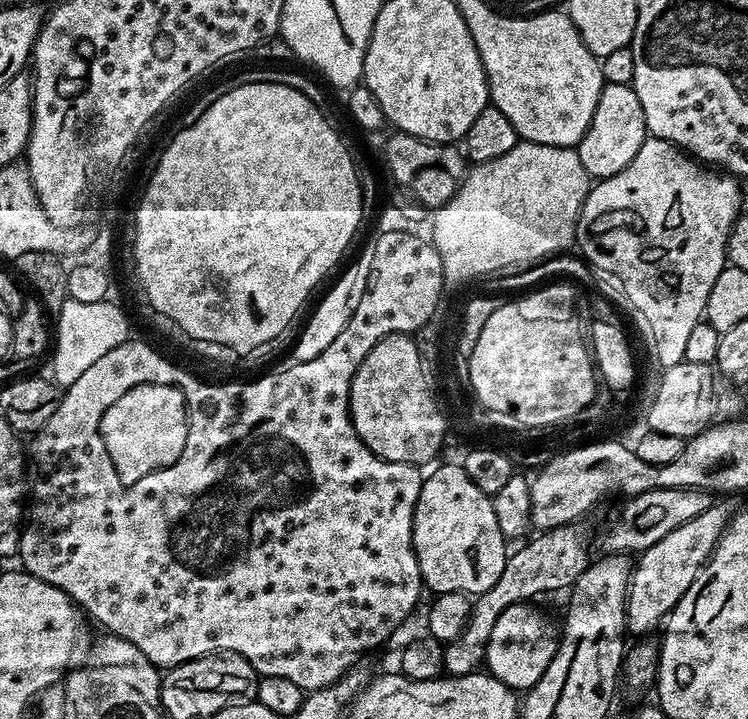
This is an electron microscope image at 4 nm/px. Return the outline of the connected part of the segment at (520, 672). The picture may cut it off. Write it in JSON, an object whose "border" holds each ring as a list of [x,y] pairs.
{"border":[[[525,602],[511,604],[498,614],[498,622],[494,622],[494,630],[484,647],[484,664],[494,678],[498,678],[507,688],[527,690],[533,688],[546,674],[546,666],[554,658],[558,647],[558,628],[551,624],[535,605]]]}

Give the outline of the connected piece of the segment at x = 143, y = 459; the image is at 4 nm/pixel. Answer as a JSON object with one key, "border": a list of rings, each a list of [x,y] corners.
{"border":[[[139,384],[107,408],[99,423],[107,454],[123,485],[134,485],[181,457],[188,433],[188,412],[183,389],[169,384]]]}

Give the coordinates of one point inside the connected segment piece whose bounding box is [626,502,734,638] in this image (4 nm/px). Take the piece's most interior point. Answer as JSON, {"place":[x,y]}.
{"place":[665,571]}

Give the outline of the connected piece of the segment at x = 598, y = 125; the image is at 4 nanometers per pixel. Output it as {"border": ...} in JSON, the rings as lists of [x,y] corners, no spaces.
{"border":[[[605,84],[594,110],[594,118],[578,145],[582,166],[586,166],[589,177],[605,180],[618,174],[618,170],[626,170],[626,166],[634,162],[634,154],[638,154],[647,131],[642,102],[638,102],[638,94],[632,85]]]}

